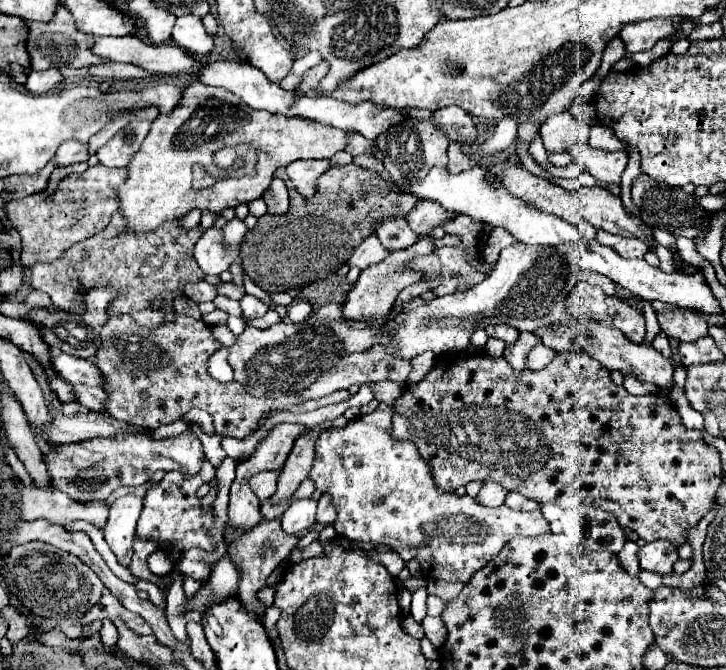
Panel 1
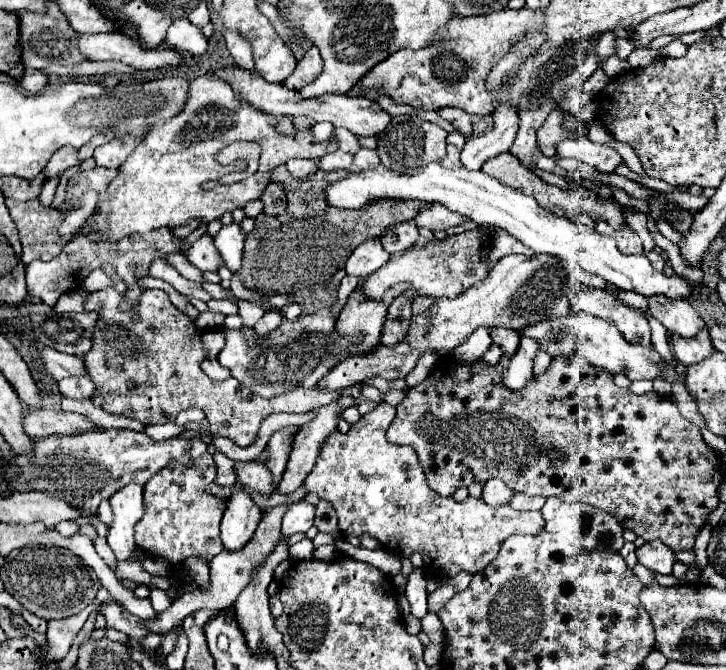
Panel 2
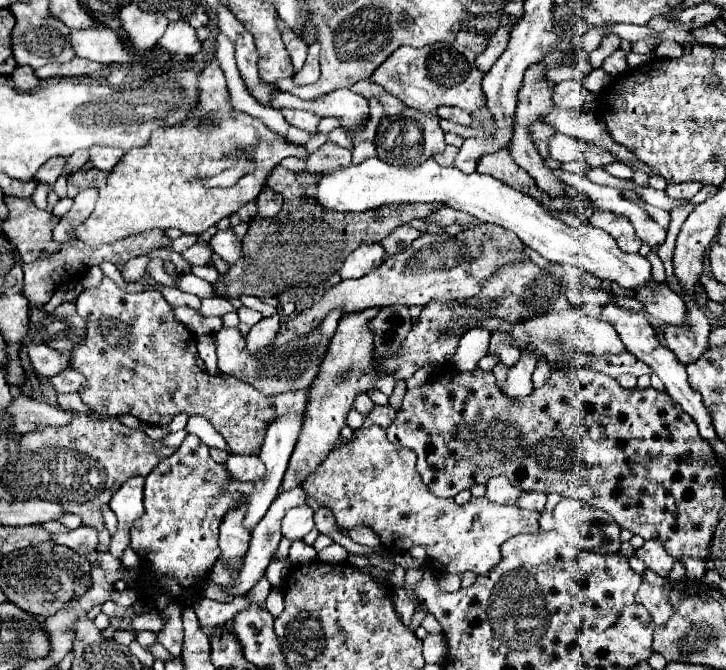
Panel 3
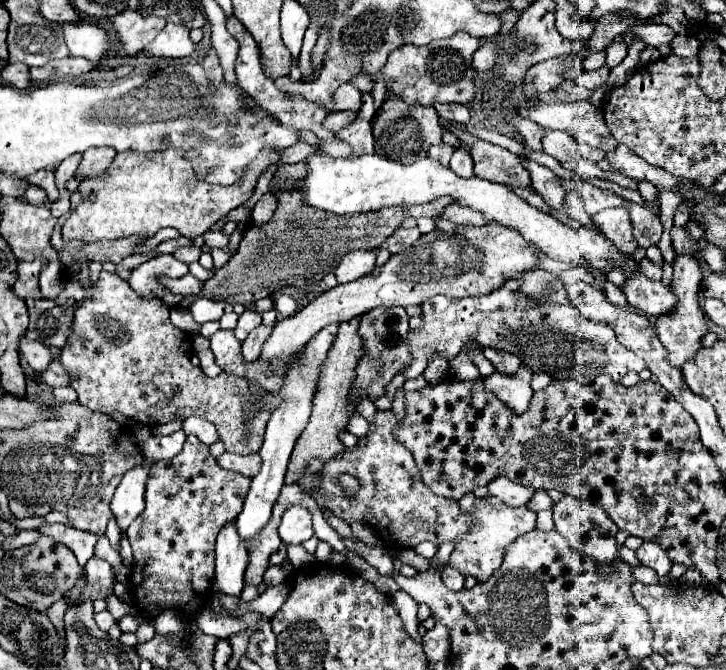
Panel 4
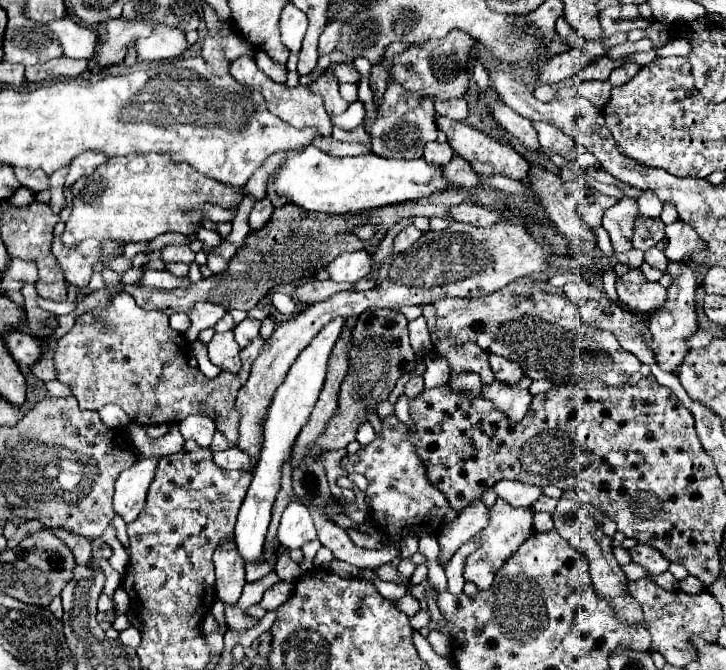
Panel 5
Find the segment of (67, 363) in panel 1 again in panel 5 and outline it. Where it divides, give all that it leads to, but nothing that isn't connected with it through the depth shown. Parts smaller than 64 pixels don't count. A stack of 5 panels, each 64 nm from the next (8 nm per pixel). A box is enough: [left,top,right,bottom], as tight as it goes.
[2,332,40,366]

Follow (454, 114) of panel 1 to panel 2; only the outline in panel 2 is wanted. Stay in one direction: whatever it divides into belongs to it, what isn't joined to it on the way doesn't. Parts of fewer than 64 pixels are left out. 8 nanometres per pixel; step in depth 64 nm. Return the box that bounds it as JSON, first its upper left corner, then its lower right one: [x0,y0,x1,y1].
[438,108,472,134]

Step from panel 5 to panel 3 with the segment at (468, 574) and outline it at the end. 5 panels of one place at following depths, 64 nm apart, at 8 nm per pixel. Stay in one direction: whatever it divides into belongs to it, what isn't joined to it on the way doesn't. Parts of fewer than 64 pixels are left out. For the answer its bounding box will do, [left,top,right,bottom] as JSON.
[302,406,538,576]

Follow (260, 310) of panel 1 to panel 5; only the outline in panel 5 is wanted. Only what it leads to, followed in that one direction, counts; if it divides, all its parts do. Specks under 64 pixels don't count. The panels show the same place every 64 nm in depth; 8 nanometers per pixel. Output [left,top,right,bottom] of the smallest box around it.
[234,320,260,348]

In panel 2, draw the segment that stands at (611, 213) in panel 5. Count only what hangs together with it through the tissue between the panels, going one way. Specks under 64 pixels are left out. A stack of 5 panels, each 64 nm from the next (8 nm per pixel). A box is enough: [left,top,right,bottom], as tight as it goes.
[596,218,642,254]

